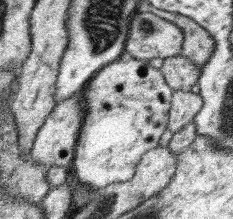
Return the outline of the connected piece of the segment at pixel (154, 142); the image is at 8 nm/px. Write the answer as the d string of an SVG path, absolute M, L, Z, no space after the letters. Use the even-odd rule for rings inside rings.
M122 57L103 66L85 86L83 91L84 118L75 144L70 171L82 184L103 191L105 187L116 182L130 180L135 173L135 166L149 150L159 146L160 136L169 123L169 110L173 90L166 82L161 69L152 67L147 60Z

